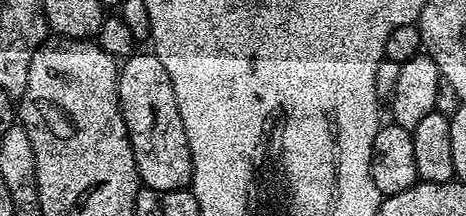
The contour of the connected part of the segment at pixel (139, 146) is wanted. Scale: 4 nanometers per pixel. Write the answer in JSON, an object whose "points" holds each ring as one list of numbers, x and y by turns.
{"points":[[134,52,130,58,124,59,117,71,117,91,123,120,129,129,137,174,141,178,142,187,150,190,184,190,193,181,193,161,187,144,187,132,183,132,183,120,179,116,179,104,175,104,175,88,171,88,171,76,167,76,167,68,159,64,156,56,151,52,141,53]]}

